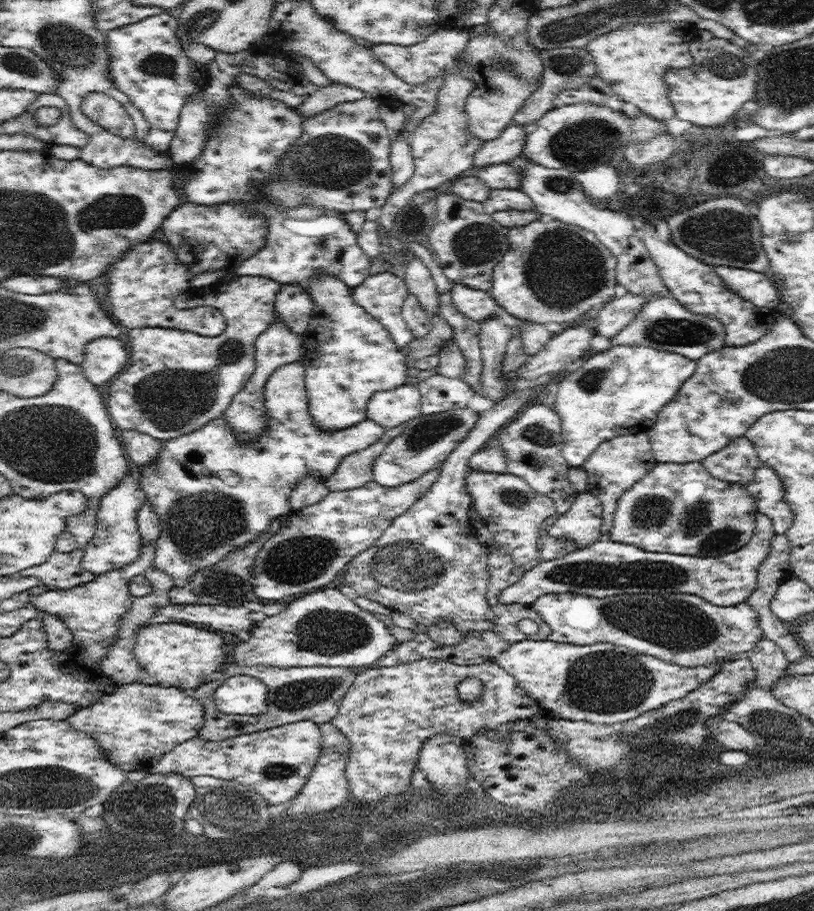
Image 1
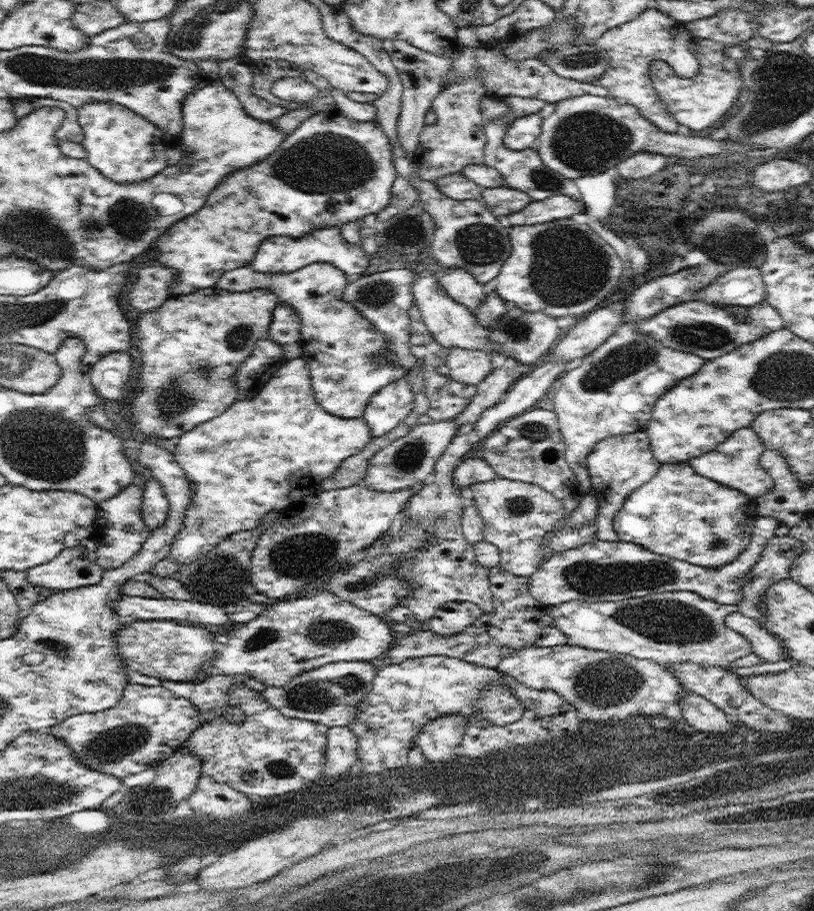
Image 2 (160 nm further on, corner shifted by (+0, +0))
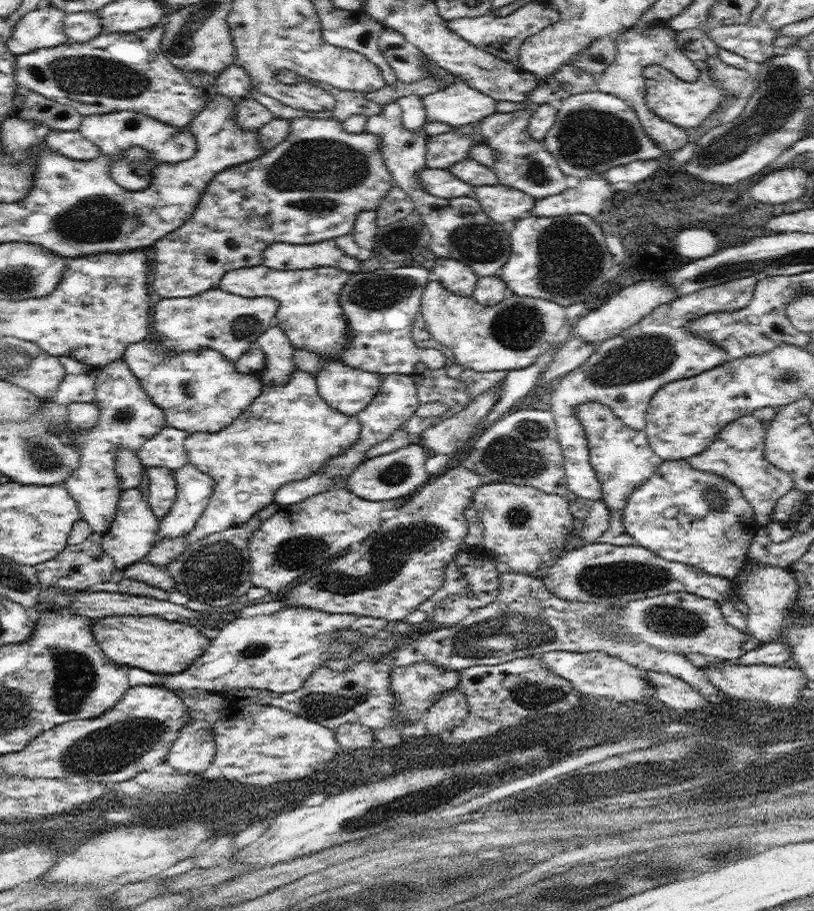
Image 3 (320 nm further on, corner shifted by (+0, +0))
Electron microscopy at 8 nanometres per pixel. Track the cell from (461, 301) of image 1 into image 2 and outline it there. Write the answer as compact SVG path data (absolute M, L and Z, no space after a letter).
M445 268L440 283L446 294L449 294L456 302L464 305L474 312L484 302L484 285L478 282L472 272L461 268Z

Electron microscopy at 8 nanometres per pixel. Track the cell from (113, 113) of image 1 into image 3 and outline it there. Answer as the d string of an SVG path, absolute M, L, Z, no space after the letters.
M149 26L134 32L101 32L88 42L66 42L52 48L39 48L28 54L16 54L15 79L18 86L33 90L50 100L70 105L84 118L90 114L108 114L130 110L145 114L170 126L184 128L212 100L213 77L176 68L164 55L161 40L163 26Z

